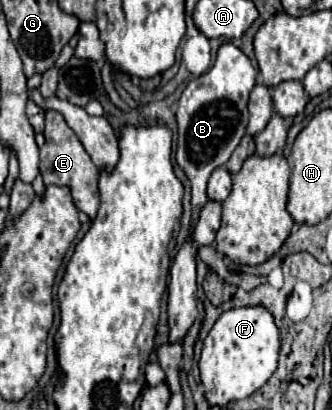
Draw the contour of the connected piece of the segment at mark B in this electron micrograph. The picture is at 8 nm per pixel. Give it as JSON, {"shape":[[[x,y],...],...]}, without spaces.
{"shape":[[[223,43],[217,51],[213,67],[203,73],[201,77],[189,81],[185,87],[179,103],[177,103],[177,125],[179,125],[179,139],[177,139],[177,163],[191,179],[191,195],[193,195],[193,221],[195,227],[199,209],[207,201],[205,189],[209,175],[219,165],[225,165],[239,145],[241,137],[245,135],[245,127],[249,121],[247,101],[249,93],[255,87],[257,71],[253,69],[249,57],[235,47],[233,43]]]}

